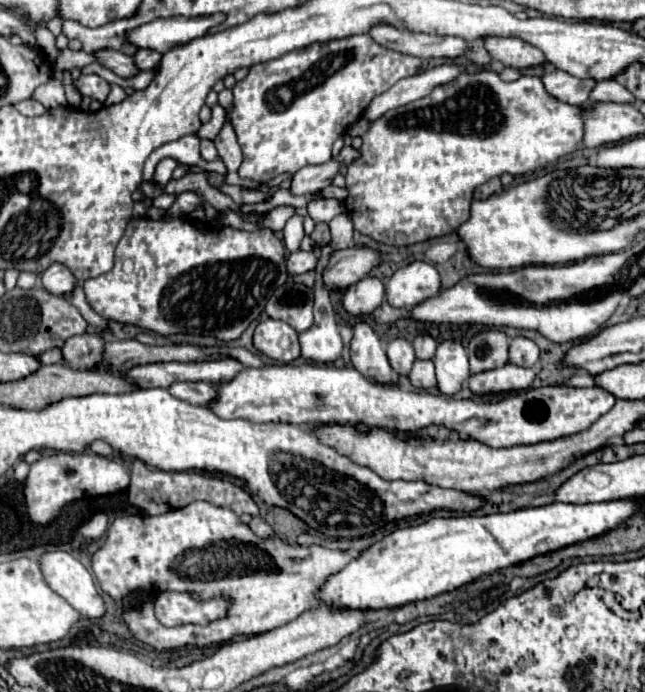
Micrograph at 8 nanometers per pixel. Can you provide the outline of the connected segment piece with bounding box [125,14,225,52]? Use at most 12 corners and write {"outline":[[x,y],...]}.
{"outline":[[225,14],[157,18],[125,32],[137,48],[167,52],[201,38]]}

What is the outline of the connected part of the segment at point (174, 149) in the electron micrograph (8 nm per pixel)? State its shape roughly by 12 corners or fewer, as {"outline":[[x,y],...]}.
{"outline":[[183,136],[153,150],[145,162],[143,178],[149,182],[159,160],[199,166],[227,174],[221,158],[205,162],[199,154],[199,138]]}

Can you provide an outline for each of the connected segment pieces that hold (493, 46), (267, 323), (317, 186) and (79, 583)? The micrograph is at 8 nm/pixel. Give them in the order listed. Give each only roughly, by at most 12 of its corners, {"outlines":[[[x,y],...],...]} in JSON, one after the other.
{"outlines":[[[485,38],[493,60],[511,68],[547,64],[519,38]],[[281,320],[257,324],[253,344],[265,356],[299,358],[297,332]],[[351,146],[319,166],[293,174],[293,196],[313,194],[331,184],[343,164],[359,156]],[[69,552],[41,558],[47,584],[87,618],[105,616],[93,576]]]}

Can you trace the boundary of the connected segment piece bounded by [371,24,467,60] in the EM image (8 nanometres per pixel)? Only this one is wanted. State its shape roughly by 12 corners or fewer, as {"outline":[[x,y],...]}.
{"outline":[[387,24],[371,38],[419,58],[459,58],[467,42],[457,36],[413,34]]}

